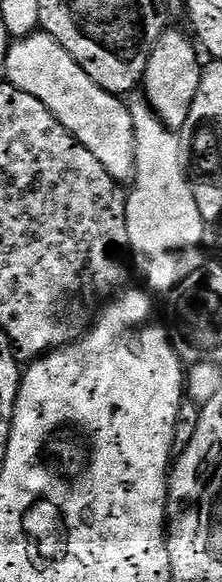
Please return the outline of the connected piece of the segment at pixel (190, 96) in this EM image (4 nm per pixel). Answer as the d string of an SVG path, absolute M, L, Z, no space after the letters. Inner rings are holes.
M166 27L163 30L151 51L151 59L147 59L147 71L143 82L144 100L149 102L156 117L168 129L174 131L184 130L187 119L191 115L191 107L195 103L195 95L199 91L203 72L202 54L194 38L186 33L173 27Z

